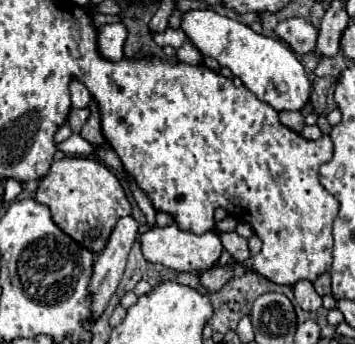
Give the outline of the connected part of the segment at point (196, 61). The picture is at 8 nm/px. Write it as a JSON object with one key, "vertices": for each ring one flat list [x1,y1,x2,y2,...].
{"vertices":[[186,39,182,43,182,47,176,51,176,59,182,63,190,63,190,65,200,65,202,63,202,53]]}

